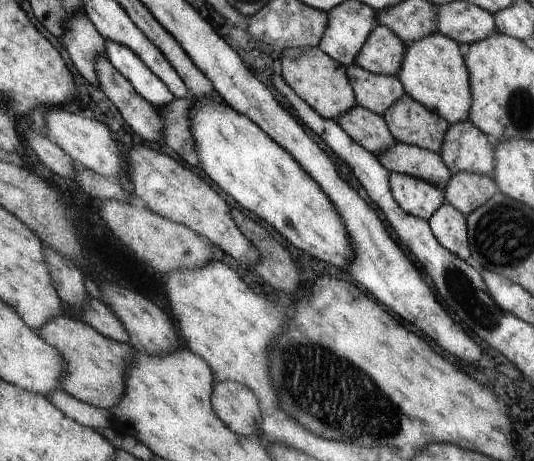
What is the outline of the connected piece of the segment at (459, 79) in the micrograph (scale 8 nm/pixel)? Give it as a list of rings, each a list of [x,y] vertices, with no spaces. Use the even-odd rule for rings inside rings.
[[[432,32],[406,44],[403,64],[397,75],[410,97],[451,124],[469,119],[472,107],[470,73],[458,50],[461,47],[448,36]]]

